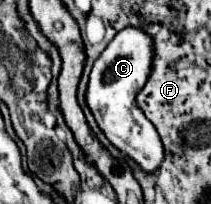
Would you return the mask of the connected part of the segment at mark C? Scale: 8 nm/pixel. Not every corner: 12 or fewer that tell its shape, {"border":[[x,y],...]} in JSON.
{"border":[[122,29],[96,59],[86,103],[102,133],[144,173],[164,161],[136,107],[152,39]]}

